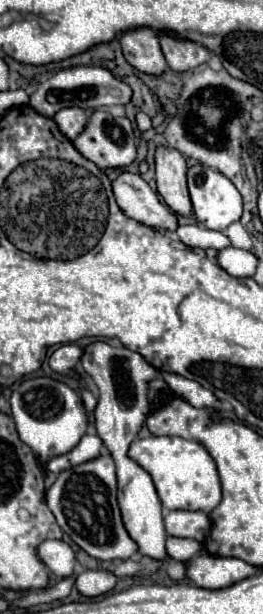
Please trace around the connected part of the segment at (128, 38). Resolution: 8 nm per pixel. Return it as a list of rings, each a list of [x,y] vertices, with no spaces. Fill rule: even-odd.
[[[137,27],[119,35],[125,59],[139,71],[161,75],[167,69],[167,61],[159,47],[159,37],[151,27]]]

